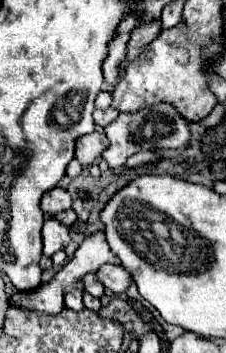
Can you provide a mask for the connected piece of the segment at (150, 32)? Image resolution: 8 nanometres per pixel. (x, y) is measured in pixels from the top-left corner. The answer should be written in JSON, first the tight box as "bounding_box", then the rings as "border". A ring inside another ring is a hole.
{"bounding_box":[126,20,162,60],"border":[[[150,20],[148,24],[140,24],[132,36],[130,36],[130,44],[128,44],[128,58],[126,60],[134,60],[136,56],[140,56],[140,52],[162,32],[162,24],[160,20]]]}

